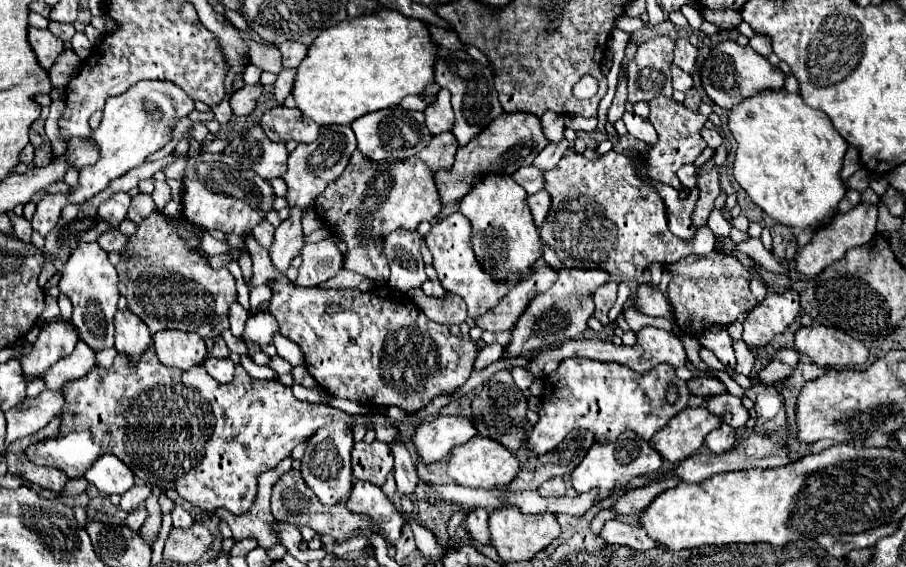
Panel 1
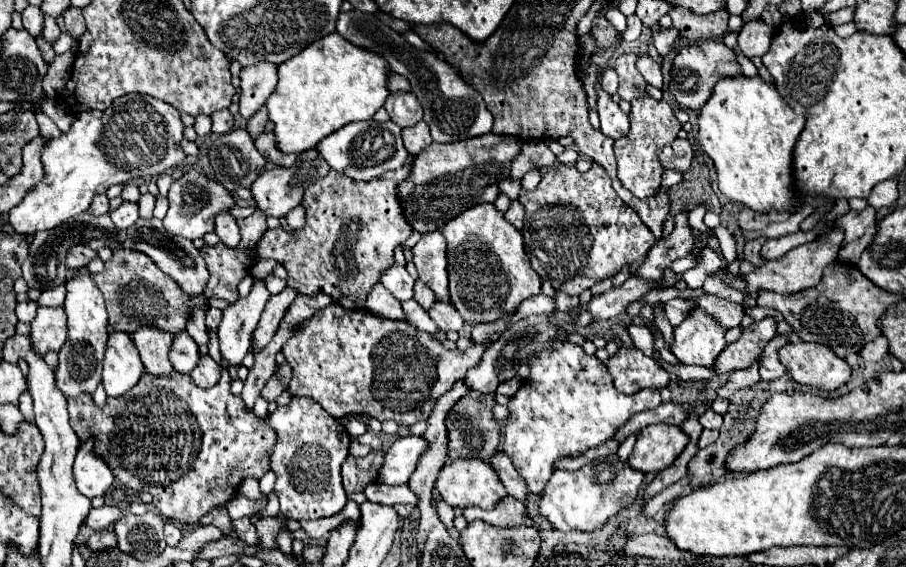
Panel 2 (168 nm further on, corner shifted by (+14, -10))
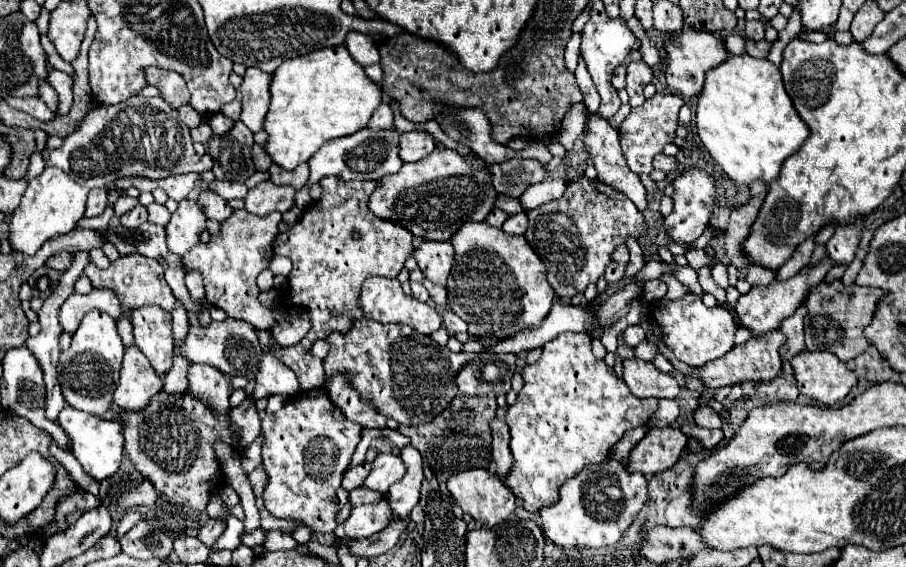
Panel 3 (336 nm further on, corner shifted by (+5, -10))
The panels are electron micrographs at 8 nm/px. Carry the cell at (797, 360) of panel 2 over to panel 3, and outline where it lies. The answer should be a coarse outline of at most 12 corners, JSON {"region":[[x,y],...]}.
{"region":[[827,350],[791,358],[799,392],[827,406],[857,384],[855,372]]}

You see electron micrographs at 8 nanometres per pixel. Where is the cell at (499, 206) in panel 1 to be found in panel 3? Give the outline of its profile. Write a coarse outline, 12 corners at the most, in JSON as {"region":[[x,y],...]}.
{"region":[[465,222],[449,306],[471,336],[539,326],[555,290],[525,236]]}

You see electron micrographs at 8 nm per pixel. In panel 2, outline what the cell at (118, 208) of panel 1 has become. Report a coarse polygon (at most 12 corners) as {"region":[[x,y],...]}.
{"region":[[98,194],[88,214],[102,216],[108,212],[108,196]]}

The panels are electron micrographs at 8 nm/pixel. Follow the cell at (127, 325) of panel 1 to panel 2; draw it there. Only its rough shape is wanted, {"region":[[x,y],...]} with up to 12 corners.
{"region":[[126,332],[108,338],[102,384],[118,398],[144,374]]}

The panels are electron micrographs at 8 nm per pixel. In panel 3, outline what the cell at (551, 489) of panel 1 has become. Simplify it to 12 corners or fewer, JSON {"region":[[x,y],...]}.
{"region":[[495,418],[493,460],[497,476],[507,478],[515,466],[509,426]]}

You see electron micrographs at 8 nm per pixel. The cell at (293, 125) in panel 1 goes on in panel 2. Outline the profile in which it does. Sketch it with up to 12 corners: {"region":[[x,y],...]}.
{"region":[[260,134],[254,142],[258,152],[276,166],[288,168],[296,154],[282,154],[274,134]]}

